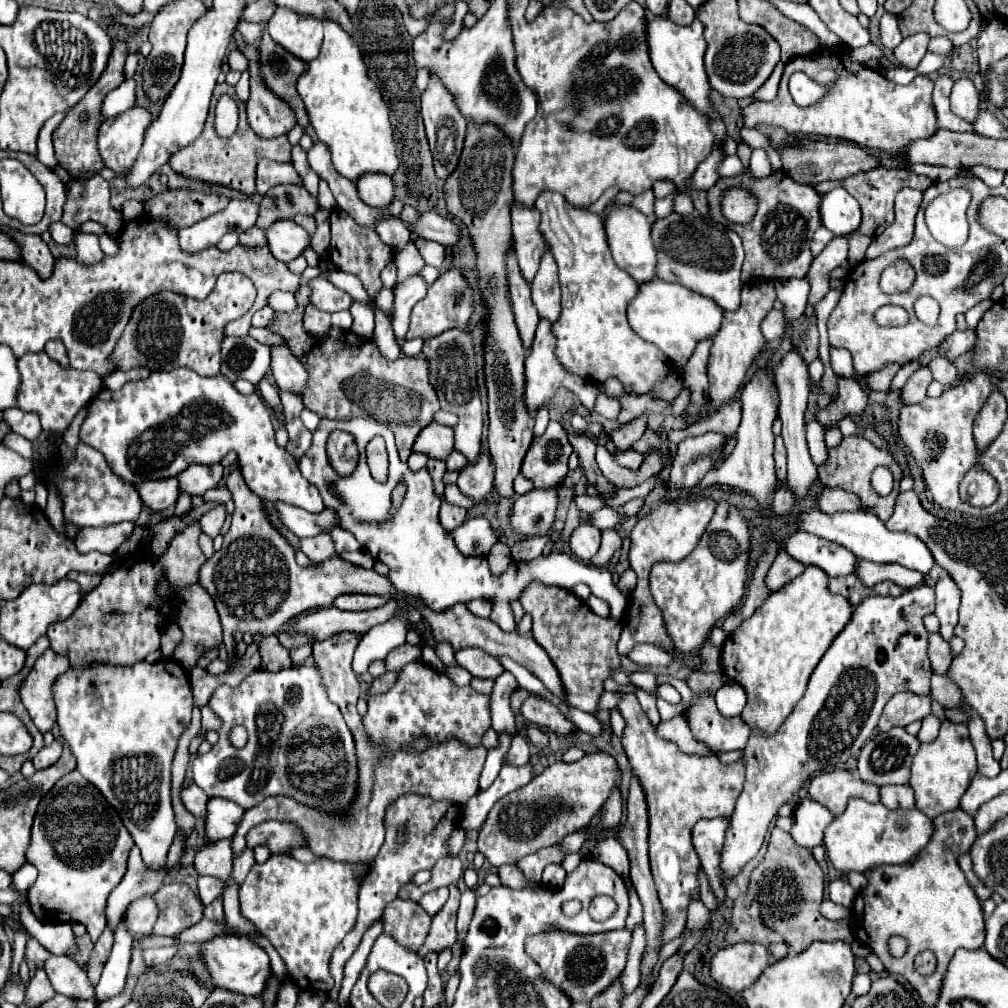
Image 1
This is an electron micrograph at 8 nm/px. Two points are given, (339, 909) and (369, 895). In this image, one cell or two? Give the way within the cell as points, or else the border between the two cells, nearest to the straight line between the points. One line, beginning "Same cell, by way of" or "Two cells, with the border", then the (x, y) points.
Two cells, with the border (330, 963), (334, 950), (337, 949), (346, 937), (346, 934), (355, 926), (359, 912), (360, 888), (369, 875)

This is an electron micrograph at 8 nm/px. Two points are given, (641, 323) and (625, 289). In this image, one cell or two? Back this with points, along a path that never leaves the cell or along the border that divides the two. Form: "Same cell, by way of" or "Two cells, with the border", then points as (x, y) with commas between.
Two cells, with the border (639, 285), (638, 293), (634, 296), (634, 299), (631, 299), (626, 310), (628, 322), (632, 330), (640, 338), (658, 346), (669, 358), (673, 366)

